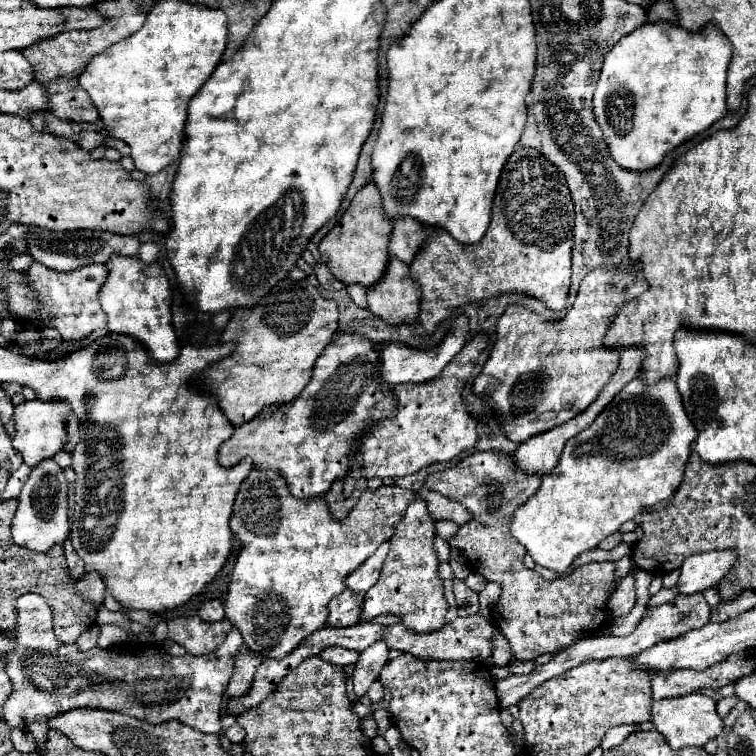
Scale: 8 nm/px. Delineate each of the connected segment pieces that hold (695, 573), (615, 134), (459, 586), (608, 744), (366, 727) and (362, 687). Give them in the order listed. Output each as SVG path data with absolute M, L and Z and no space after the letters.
M708 551L690 555L680 567L678 591L684 595L692 595L704 591L708 587L718 585L724 575L728 575L736 563L738 551Z
M646 21L644 25L636 27L630 35L622 37L604 57L604 63L602 63L602 73L600 73L600 79L598 79L598 91L594 91L594 115L596 115L596 121L604 133L604 141L608 143L608 149L610 149L610 155L616 159L616 163L620 167L626 167L630 171L644 171L644 169L650 169L650 167L656 167L666 153L670 153L674 147L678 147L680 143L688 141L690 137L702 133L704 129L708 129L714 121L722 119L727 114L726 104L726 79L727 71L730 63L730 41L722 35L722 31L718 31L718 27L706 27L706 31L696 31L696 33L690 33L678 25L670 25L668 21L656 21L650 25L650 21Z
M454 577L454 597L458 603L458 615L460 617L470 617L478 613L478 593L474 593L462 579Z
M622 725L611 728L607 731L600 746L603 751L608 751L622 743L622 741L624 741L624 739L633 732L634 728L631 725Z
M368 715L368 717L362 717L362 719L360 719L360 731L362 731L366 737L370 737L370 739L374 739L374 737L378 735L376 721L374 721L374 717L372 717L372 715Z
M378 641L360 653L358 661L354 663L354 673L352 673L356 697L362 697L368 691L368 687L378 679L380 669L388 661L388 651L390 651L388 645L384 641Z

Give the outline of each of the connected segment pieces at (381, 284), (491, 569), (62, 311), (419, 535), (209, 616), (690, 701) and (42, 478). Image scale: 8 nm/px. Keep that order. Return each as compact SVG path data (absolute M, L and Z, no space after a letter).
M390 255L390 263L386 265L386 275L382 275L382 279L366 289L366 297L368 297L368 309L382 317L384 321L388 321L390 325L402 323L402 321L416 321L418 319L418 307L420 307L420 287L418 283L414 283L414 279L410 277L408 265L402 263L400 259L394 259L394 255Z
M476 451L468 457L464 457L462 461L458 461L450 469L430 473L424 483L426 489L462 503L472 513L472 519L458 527L456 535L452 539L448 539L448 545L450 545L450 549L458 549L468 559L468 569L472 573L478 573L486 581L500 585L502 593L500 593L496 605L492 607L490 617L492 617L492 623L500 629L500 633L508 639L512 655L518 661L536 659L538 655L566 649L572 645L574 637L582 629L598 629L604 623L608 623L604 607L606 607L610 593L614 591L614 563L588 563L588 565L578 567L570 575L556 578L554 581L544 579L536 571L530 571L524 567L526 549L510 535L510 523L514 519L512 517L514 511L528 497L534 495L538 485L540 485L540 475L530 475L530 473L518 471L512 455L506 455L500 451Z
M34 263L24 273L28 277L28 283L38 291L38 299L44 305L42 317L48 319L64 339L84 339L94 329L106 327L106 315L98 303L98 291L108 275L102 263L92 263L70 273L48 269L42 263Z
M416 495L416 501L410 503L406 515L390 539L390 553L382 565L378 583L364 595L360 623L368 623L380 615L396 615L404 627L418 631L418 635L444 627L448 603L444 599L442 579L438 579L438 559L432 549L432 539L434 521L426 511L426 503Z
M210 599L210 601L202 603L202 607L198 609L198 617L206 619L206 621L222 621L224 619L222 601L220 599Z
M694 691L690 695L678 697L678 699L658 699L652 703L652 725L666 737L668 745L672 749L684 749L690 745L704 745L708 739L714 739L722 733L722 719L716 713L716 703Z
M48 459L46 463L38 463L38 467L32 467L28 481L24 483L22 493L18 495L18 511L10 527L12 541L18 547L26 547L40 553L56 543L64 543L64 539L70 533L66 493L68 493L68 481L64 479L64 473L54 463L54 459Z

